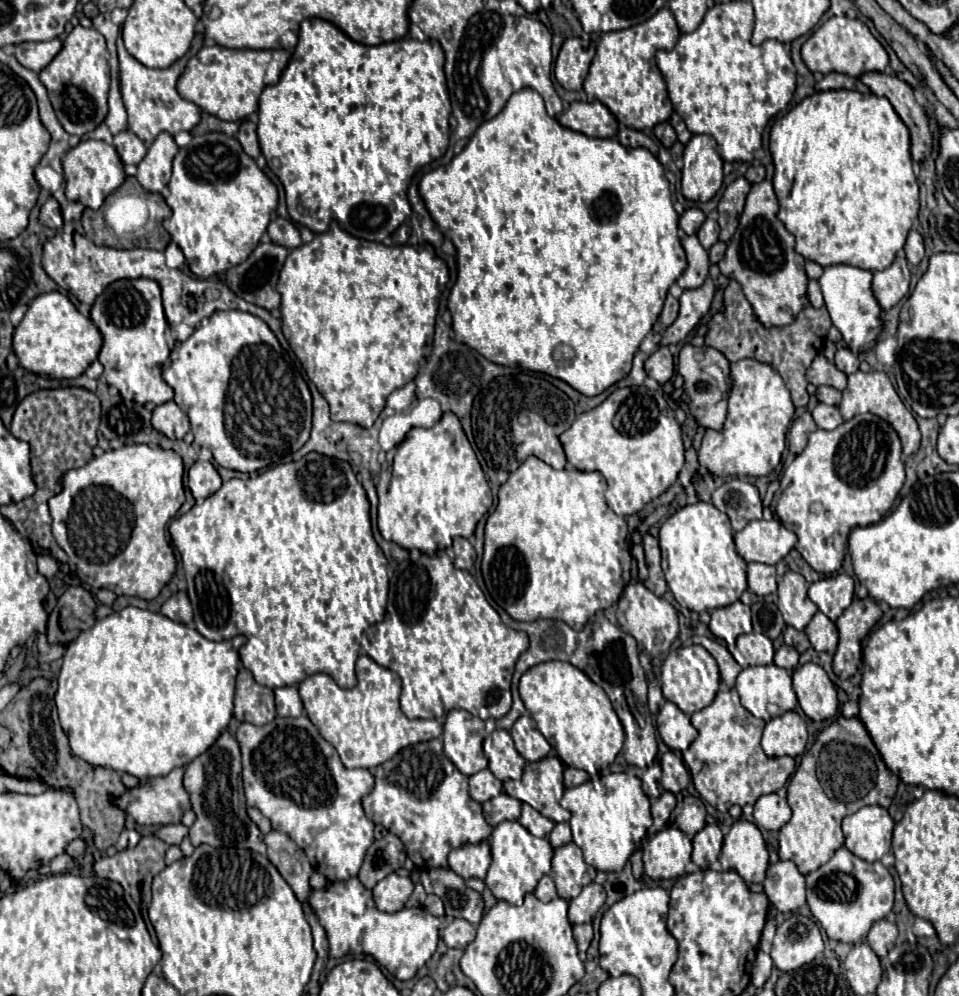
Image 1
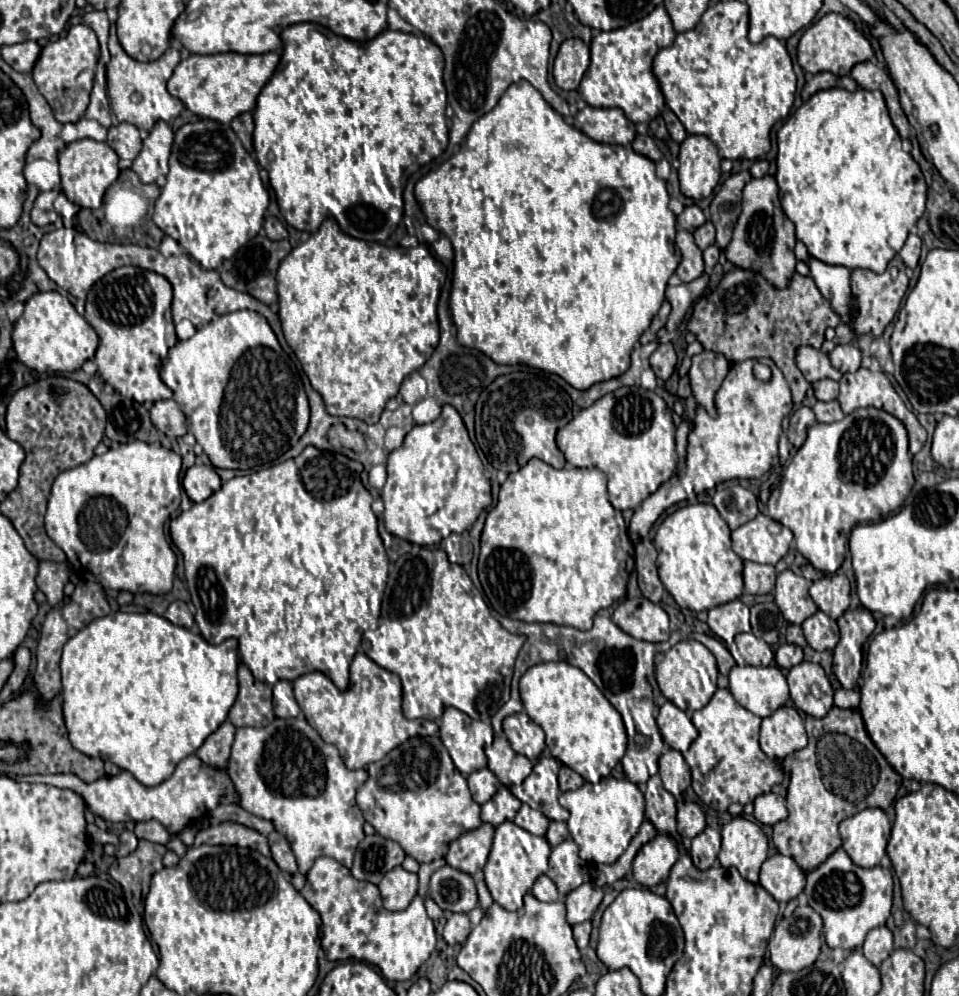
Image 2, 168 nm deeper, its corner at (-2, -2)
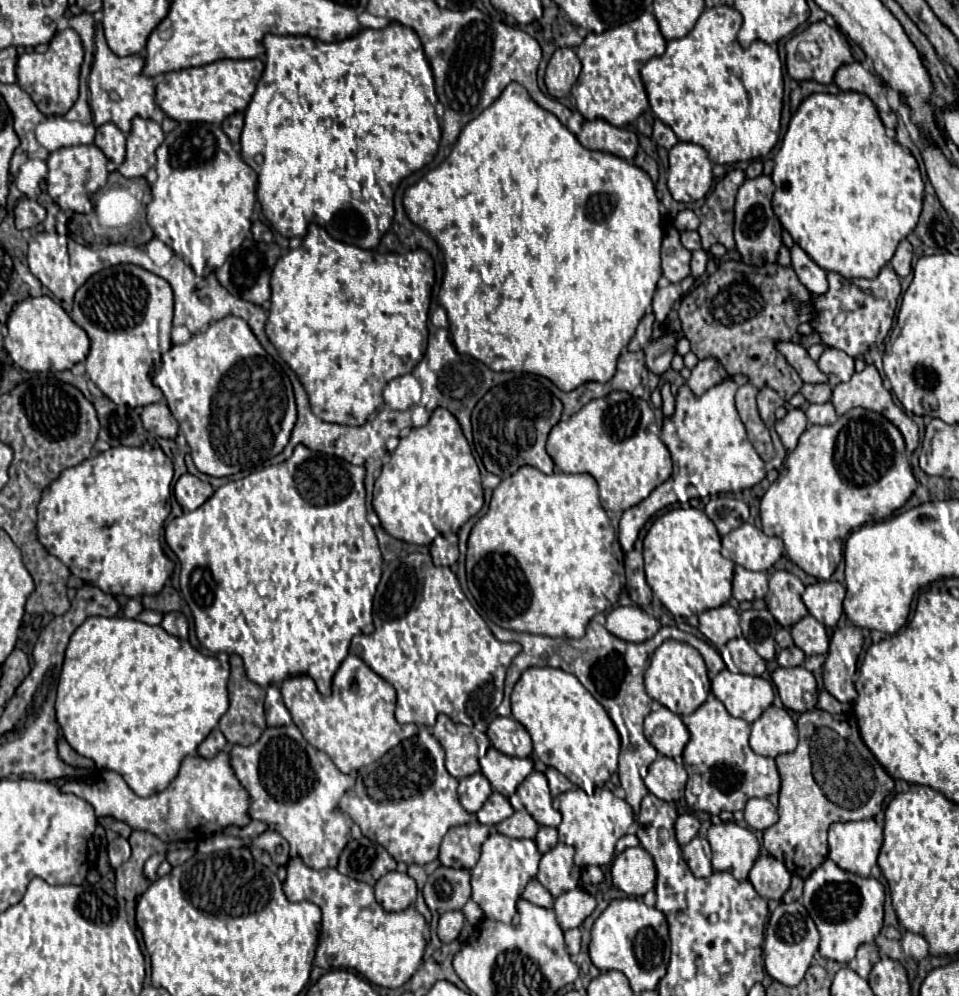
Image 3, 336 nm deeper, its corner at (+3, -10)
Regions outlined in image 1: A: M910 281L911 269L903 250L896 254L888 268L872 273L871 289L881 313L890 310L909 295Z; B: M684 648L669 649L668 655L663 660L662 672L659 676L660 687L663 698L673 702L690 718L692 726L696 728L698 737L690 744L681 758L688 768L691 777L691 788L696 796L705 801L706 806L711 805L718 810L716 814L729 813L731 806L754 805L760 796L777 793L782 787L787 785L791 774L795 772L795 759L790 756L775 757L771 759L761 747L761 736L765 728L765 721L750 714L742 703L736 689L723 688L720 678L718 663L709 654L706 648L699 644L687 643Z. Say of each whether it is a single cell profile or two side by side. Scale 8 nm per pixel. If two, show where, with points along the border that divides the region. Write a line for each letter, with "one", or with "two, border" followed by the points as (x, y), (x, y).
A: one
B: two, border (722, 689), (707, 705), (694, 711), (689, 717)

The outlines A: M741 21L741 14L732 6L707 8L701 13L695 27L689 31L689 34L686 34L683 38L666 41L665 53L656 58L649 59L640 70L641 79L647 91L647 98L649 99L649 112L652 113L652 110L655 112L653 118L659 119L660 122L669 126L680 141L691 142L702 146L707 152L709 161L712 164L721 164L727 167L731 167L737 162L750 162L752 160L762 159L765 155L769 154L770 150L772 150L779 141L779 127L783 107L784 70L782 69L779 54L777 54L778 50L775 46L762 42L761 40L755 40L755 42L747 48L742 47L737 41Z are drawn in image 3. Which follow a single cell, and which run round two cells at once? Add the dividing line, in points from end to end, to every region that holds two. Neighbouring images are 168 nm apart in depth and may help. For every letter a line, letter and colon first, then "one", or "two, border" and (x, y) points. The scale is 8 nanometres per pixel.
A: one

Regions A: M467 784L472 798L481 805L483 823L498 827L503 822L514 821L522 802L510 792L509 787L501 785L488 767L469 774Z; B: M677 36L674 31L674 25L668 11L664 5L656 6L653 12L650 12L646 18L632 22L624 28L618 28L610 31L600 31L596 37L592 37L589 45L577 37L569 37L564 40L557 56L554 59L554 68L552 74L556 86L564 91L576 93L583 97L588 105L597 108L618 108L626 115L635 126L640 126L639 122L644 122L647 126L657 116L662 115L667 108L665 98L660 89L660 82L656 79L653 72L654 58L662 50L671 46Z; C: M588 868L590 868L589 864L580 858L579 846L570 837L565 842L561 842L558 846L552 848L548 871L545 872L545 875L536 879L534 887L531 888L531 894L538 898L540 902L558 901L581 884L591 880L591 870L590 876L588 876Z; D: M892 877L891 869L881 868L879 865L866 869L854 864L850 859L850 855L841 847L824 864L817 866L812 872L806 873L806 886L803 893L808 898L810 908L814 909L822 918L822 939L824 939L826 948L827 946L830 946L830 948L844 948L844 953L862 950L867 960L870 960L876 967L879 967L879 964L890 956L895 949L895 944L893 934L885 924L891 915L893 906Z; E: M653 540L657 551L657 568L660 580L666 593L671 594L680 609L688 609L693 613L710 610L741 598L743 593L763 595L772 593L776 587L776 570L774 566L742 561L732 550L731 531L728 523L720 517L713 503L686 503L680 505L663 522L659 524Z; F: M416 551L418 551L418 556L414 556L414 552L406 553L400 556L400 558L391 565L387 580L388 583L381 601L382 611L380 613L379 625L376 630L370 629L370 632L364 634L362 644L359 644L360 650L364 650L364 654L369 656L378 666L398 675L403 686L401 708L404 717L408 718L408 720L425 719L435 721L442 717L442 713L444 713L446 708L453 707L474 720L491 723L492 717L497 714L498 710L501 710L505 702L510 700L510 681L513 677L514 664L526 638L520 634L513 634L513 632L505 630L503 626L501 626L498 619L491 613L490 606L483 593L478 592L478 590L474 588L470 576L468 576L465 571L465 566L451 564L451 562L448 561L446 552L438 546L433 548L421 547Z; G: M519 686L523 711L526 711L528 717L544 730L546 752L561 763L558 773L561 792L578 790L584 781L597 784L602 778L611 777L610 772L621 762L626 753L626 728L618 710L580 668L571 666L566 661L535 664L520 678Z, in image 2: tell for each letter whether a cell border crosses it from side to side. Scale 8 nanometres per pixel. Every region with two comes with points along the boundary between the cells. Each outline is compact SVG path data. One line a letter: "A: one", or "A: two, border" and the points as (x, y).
A: two, border (501, 785), (492, 796), (481, 805)
B: two, border (589, 45), (589, 63), (581, 77), (577, 92)
C: two, border (544, 875), (556, 886), (557, 892), (562, 897)
D: two, border (884, 925), (874, 927), (865, 936), (862, 942), (862, 949)
E: two, border (743, 561), (742, 579), (745, 592)
F: one
G: two, border (561, 765), (567, 765), (584, 780)

